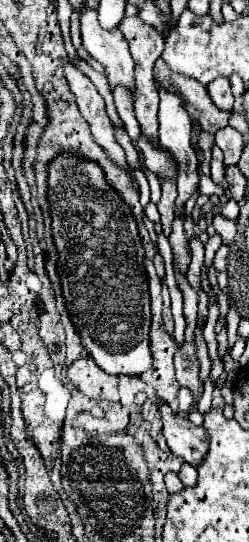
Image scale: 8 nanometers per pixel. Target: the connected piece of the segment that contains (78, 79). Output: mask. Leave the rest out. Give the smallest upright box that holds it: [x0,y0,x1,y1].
[63,60,127,170]

